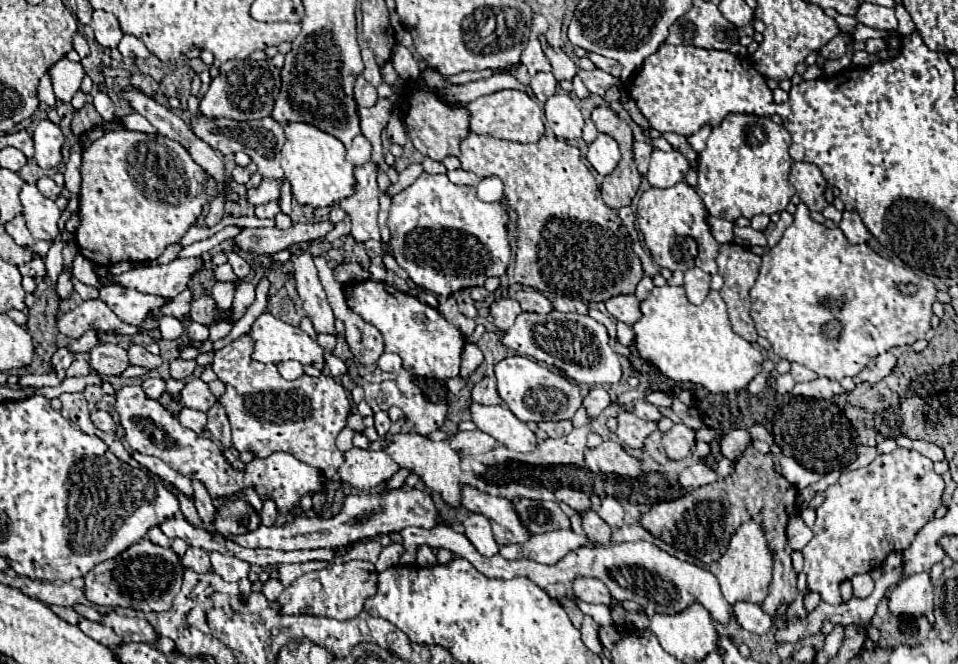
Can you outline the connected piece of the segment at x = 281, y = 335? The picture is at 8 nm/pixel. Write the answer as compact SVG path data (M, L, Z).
M261 313L253 325L251 325L251 331L249 331L255 347L253 347L253 353L251 353L251 359L255 361L261 361L261 363L279 363L279 361L287 361L287 359L295 359L303 365L309 365L309 363L323 363L325 361L325 353L321 353L321 347L317 345L315 339L311 339L309 335L305 335L299 327L293 327L293 325L287 325L283 323L281 319L273 317L271 313Z

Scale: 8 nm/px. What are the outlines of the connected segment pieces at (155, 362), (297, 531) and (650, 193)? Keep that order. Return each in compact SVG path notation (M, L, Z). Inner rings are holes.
M131 345L129 347L129 363L137 365L137 367L145 367L145 369L157 369L163 363L163 359L159 355L151 355L141 345Z
M411 489L411 491L383 491L373 495L349 495L343 501L343 509L339 515L331 519L321 517L307 517L307 515L295 515L293 523L287 523L283 527L265 527L261 525L253 533L245 533L241 537L235 537L233 541L241 547L269 547L277 551L297 551L297 549L317 549L317 547L345 547L353 541L359 541L363 537L373 537L381 533L393 533L401 531L405 527L423 527L431 529L437 525L437 509L433 505L433 499L429 493Z
M685 181L667 189L647 189L637 203L637 221L643 233L645 245L651 251L653 261L669 271L687 271L699 267L709 275L717 273L715 255L719 243L713 239L707 225L707 209L693 187Z

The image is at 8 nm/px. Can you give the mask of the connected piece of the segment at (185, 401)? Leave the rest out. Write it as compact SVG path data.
M189 379L185 383L185 387L179 393L179 401L183 407L189 409L197 409L197 411L207 411L217 399L215 395L209 391L207 383L203 383L201 379Z

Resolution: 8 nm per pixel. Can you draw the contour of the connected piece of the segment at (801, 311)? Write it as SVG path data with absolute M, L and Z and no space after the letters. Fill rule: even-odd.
M799 203L797 205L797 211L793 215L793 223L791 227L787 227L787 231L783 233L781 241L769 249L767 253L763 253L763 265L761 265L761 271L759 271L759 277L755 281L755 287L751 289L751 305L753 305L753 311L751 311L751 317L755 321L755 327L757 327L757 333L761 337L765 337L769 343L771 343L771 349L773 353L777 353L779 357L787 359L787 361L797 361L801 365L805 365L807 369L815 371L819 377L827 377L831 381L841 381L843 377L855 377L869 361L873 361L873 357L877 357L879 353L883 351L889 351L891 347L895 345L913 345L917 339L925 339L925 333L929 331L929 321L933 317L933 311L931 311L931 305L935 303L935 295L937 295L937 289L935 285L929 281L925 275L913 270L907 264L903 263L897 255L894 253L888 253L888 256L877 252L873 249L869 249L867 244L851 245L847 241L847 237L843 235L841 229L827 229L825 225L821 223L815 223L811 217L809 217L809 209Z

